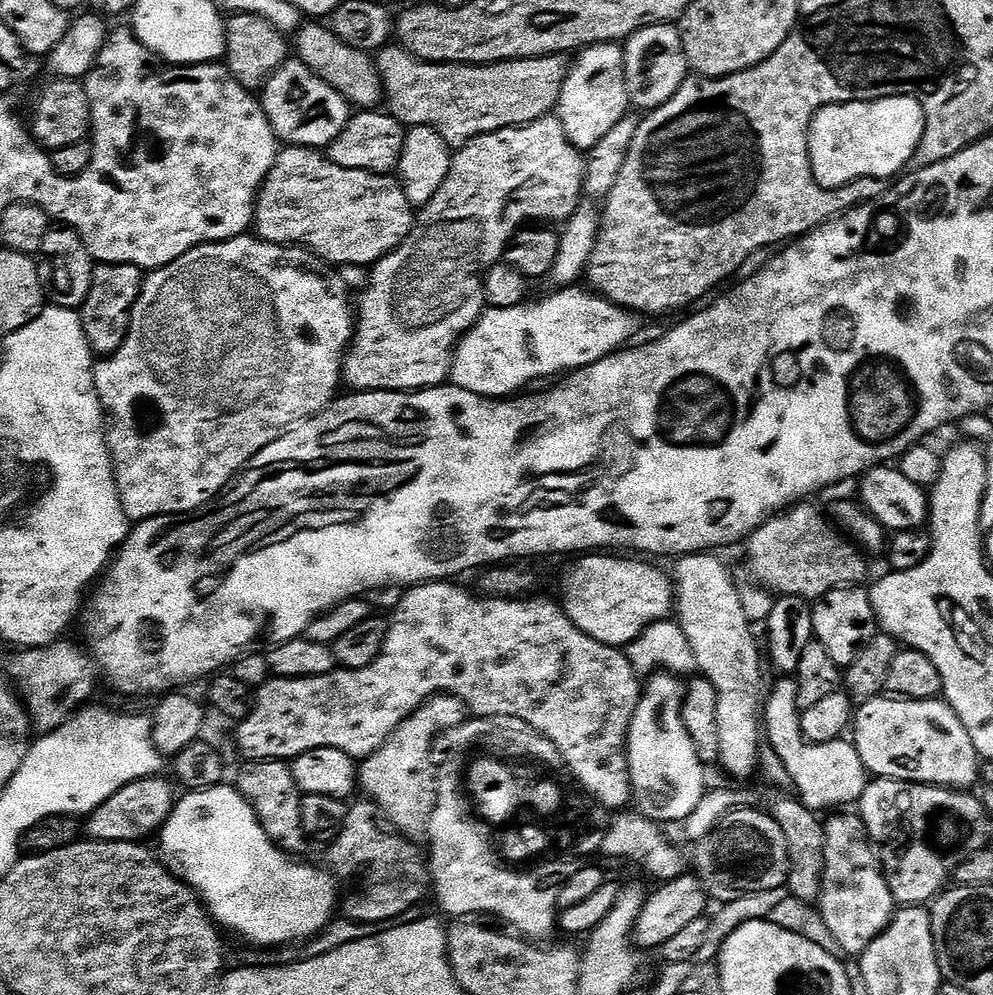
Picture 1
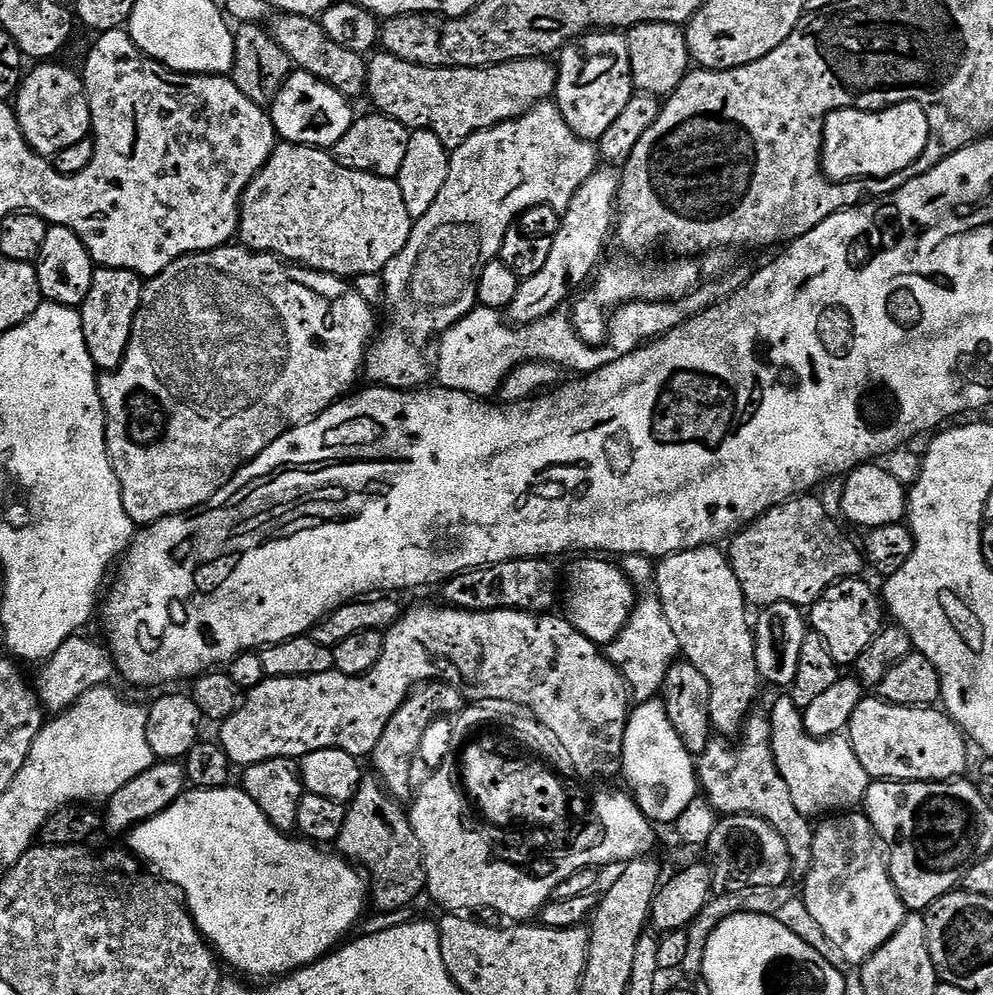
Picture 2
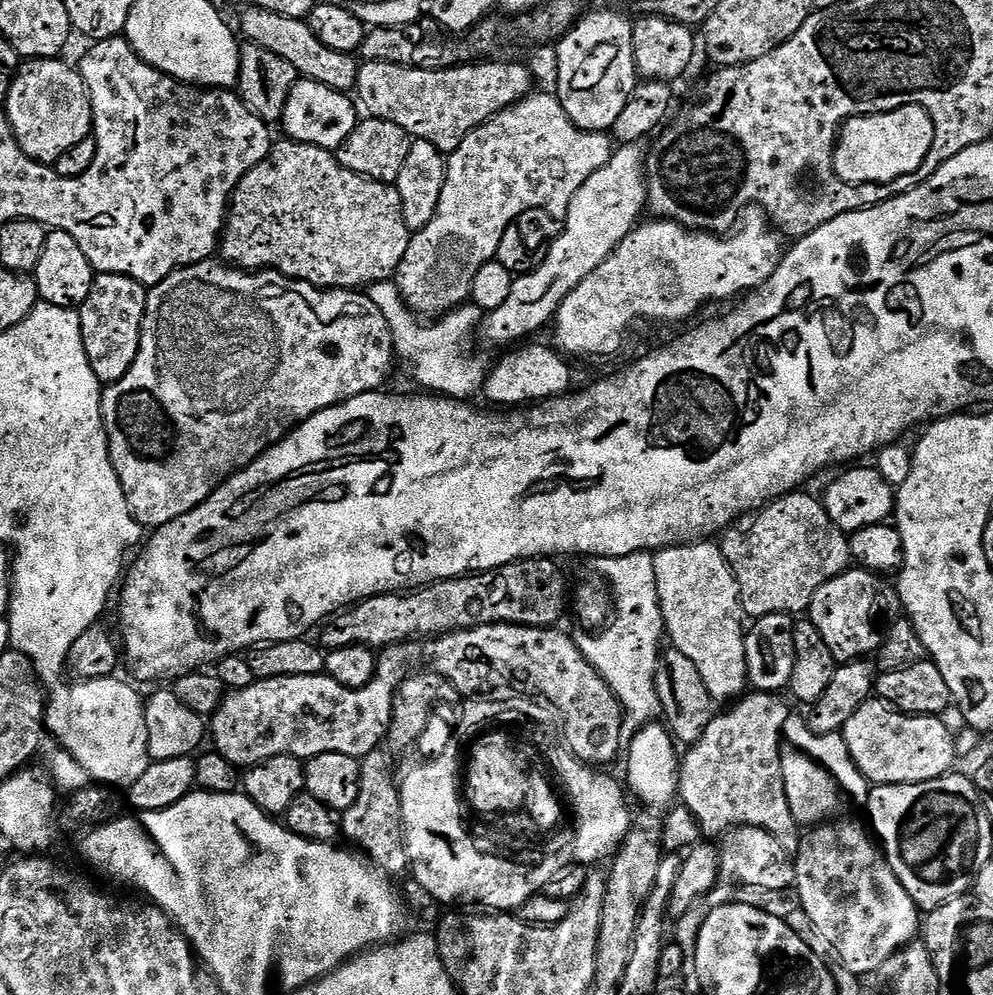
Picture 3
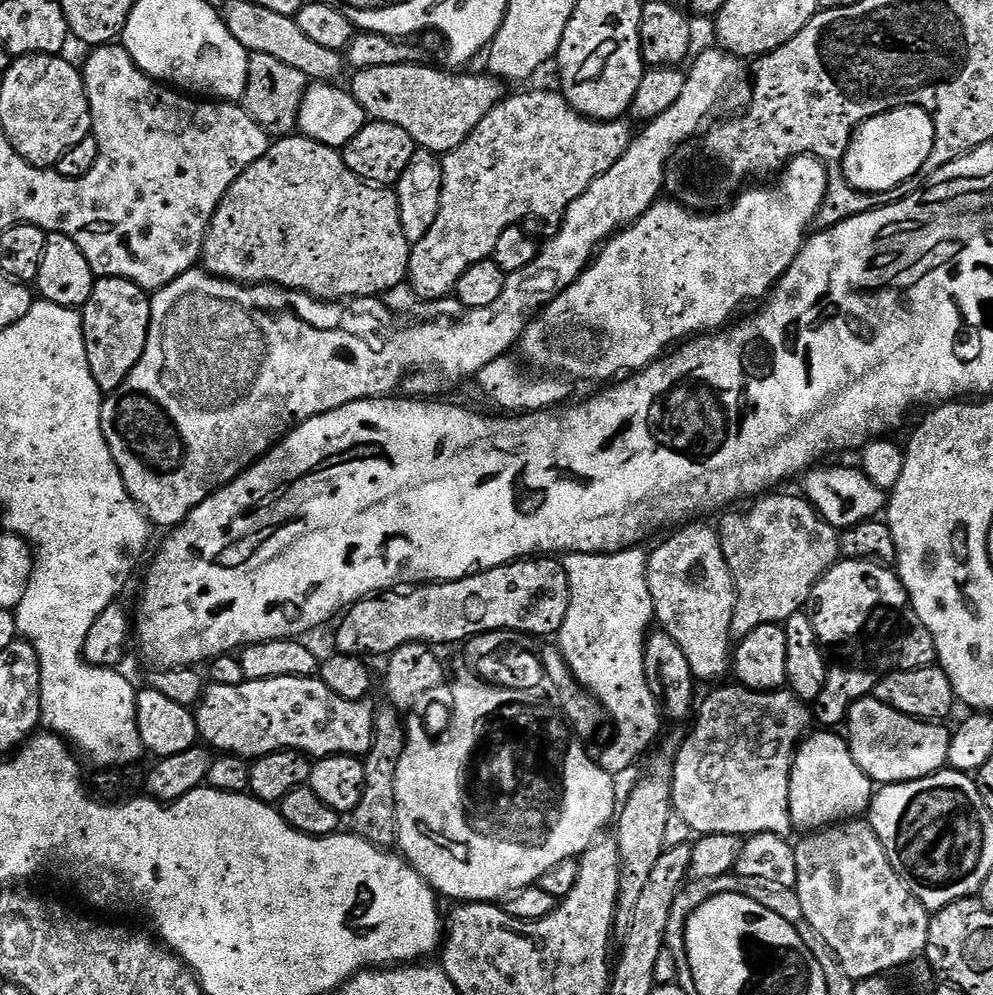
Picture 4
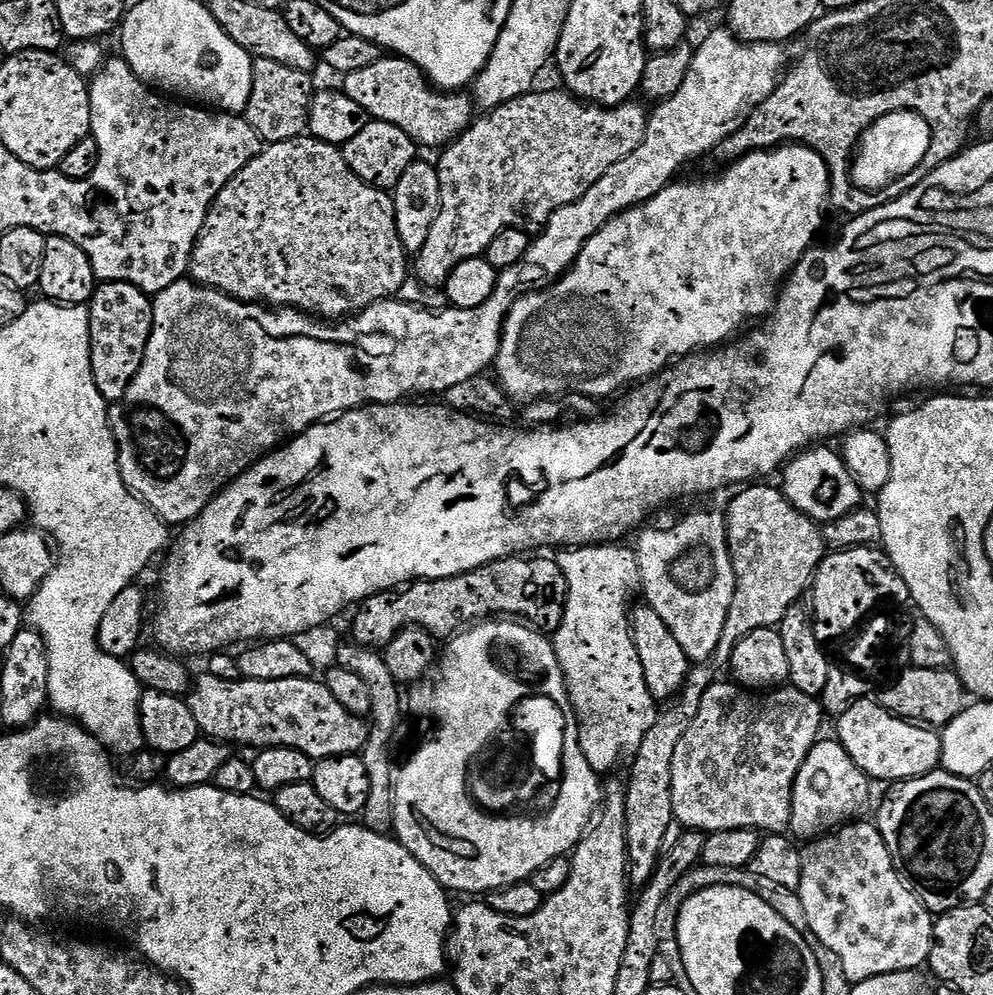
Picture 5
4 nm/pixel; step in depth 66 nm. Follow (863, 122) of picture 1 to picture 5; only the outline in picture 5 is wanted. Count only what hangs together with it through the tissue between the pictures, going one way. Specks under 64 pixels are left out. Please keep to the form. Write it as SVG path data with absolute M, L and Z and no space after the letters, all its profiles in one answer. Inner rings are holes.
M896 111L878 119L861 136L857 155L853 157L852 182L856 188L868 191L883 189L921 164L932 145L932 128L921 115Z

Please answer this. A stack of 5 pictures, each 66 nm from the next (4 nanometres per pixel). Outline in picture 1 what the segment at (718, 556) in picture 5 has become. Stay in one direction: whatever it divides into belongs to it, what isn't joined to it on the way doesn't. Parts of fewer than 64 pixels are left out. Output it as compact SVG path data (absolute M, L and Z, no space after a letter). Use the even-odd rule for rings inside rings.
M693 554L690 556L681 556L675 561L676 574L674 573L675 587L675 607L674 616L678 621L682 634L686 638L686 642L690 642L690 650L694 650L694 658L699 675L703 679L708 680L714 686L714 690L718 694L718 746L720 747L719 767L724 767L732 776L748 776L752 771L756 772L760 763L760 746L762 743L762 692L760 696L760 687L763 686L764 680L760 677L760 656L762 660L762 648L756 645L756 640L752 637L753 625L746 618L746 610L742 606L742 598L740 597L741 589L736 588L736 584L732 581L732 576L728 573L728 568L719 560L716 554Z

